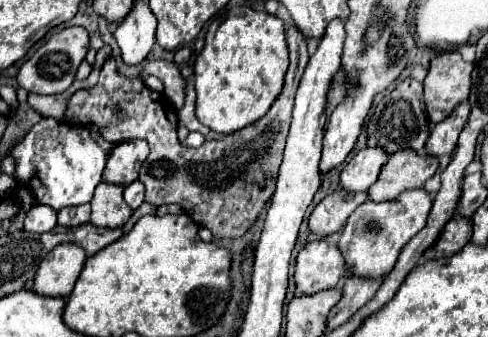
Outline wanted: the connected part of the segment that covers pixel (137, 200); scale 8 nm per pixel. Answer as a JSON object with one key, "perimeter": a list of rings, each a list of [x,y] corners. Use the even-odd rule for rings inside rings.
{"perimeter":[[[140,181],[130,183],[130,185],[124,189],[124,199],[126,199],[126,203],[128,203],[132,209],[138,209],[138,207],[144,203],[144,185],[142,185]]]}

